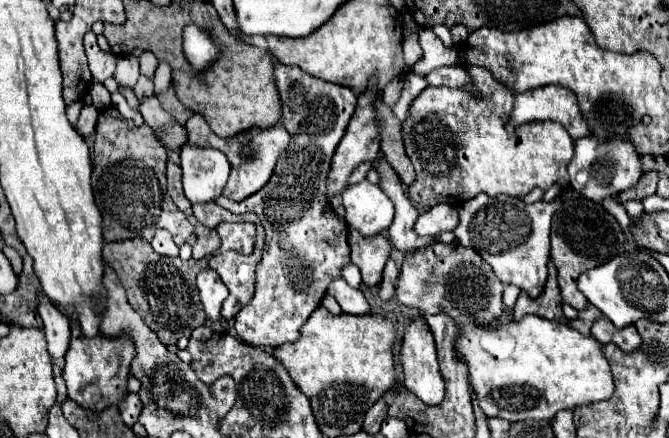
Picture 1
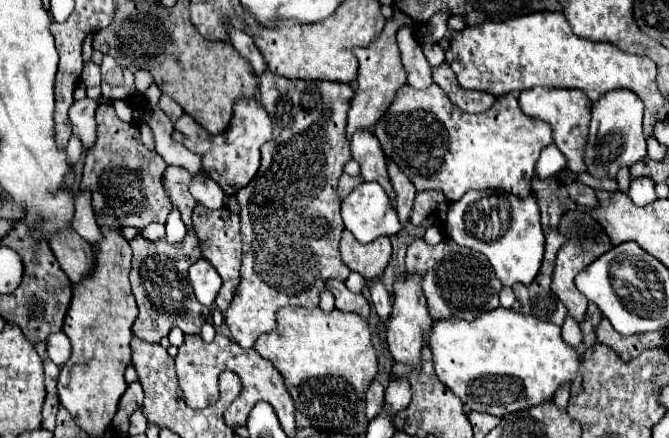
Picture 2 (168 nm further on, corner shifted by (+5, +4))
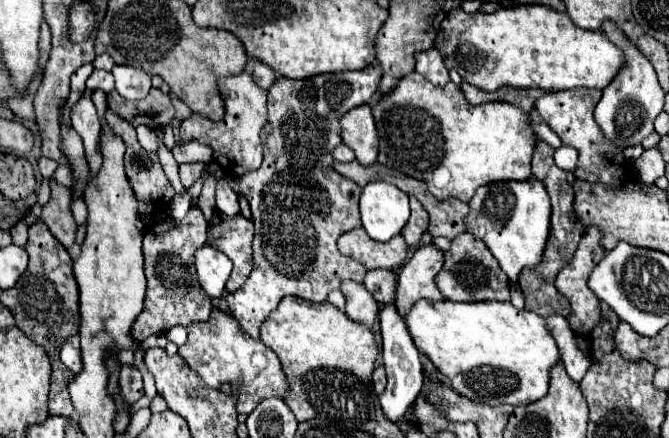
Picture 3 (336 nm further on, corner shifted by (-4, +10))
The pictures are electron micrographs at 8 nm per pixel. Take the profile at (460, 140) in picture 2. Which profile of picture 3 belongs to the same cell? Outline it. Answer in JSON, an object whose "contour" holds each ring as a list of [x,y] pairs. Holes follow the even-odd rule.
{"contour":[[[411,72],[405,74],[405,78],[399,78],[393,90],[375,100],[373,118],[379,134],[377,162],[393,170],[401,168],[403,174],[423,180],[429,192],[439,200],[459,198],[461,202],[469,202],[475,190],[483,184],[495,180],[531,178],[531,154],[535,148],[535,132],[529,126],[531,116],[507,102],[487,102],[473,106],[453,82],[449,82],[445,88],[437,88],[421,74]]]}

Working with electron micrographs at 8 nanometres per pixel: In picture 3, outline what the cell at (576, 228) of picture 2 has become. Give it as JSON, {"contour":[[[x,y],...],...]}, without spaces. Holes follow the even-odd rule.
{"contour":[[[589,228],[583,236],[583,240],[579,242],[579,248],[573,256],[573,262],[567,264],[559,274],[557,274],[557,282],[555,282],[555,288],[569,300],[569,306],[571,306],[571,314],[567,316],[569,320],[569,326],[571,330],[575,332],[575,336],[589,336],[591,330],[601,322],[601,310],[599,310],[599,298],[589,290],[587,286],[587,280],[589,280],[589,274],[593,272],[593,268],[601,262],[601,258],[605,256],[605,250],[601,248],[599,244],[599,238],[601,238],[601,232],[597,228]]]}

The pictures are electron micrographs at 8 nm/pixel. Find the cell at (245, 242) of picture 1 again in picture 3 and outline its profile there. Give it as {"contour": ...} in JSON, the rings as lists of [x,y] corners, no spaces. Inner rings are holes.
{"contour":[[[191,208],[179,222],[169,218],[165,222],[155,222],[145,230],[143,254],[145,254],[145,274],[147,274],[147,296],[145,308],[135,318],[131,326],[131,336],[139,342],[151,334],[163,334],[173,326],[187,326],[191,322],[207,320],[211,314],[211,298],[199,286],[197,272],[193,266],[193,254],[207,240],[207,222],[201,210]]]}

